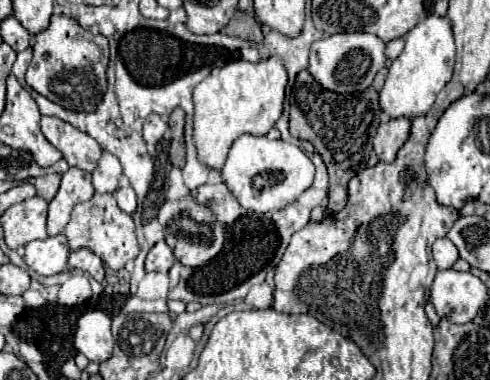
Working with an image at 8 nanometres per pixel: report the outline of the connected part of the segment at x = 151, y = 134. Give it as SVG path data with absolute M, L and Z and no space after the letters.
M150 115L150 117L144 121L144 131L142 131L146 143L156 145L156 143L162 139L166 127L168 127L168 125L166 125L166 121L160 119L160 115Z

